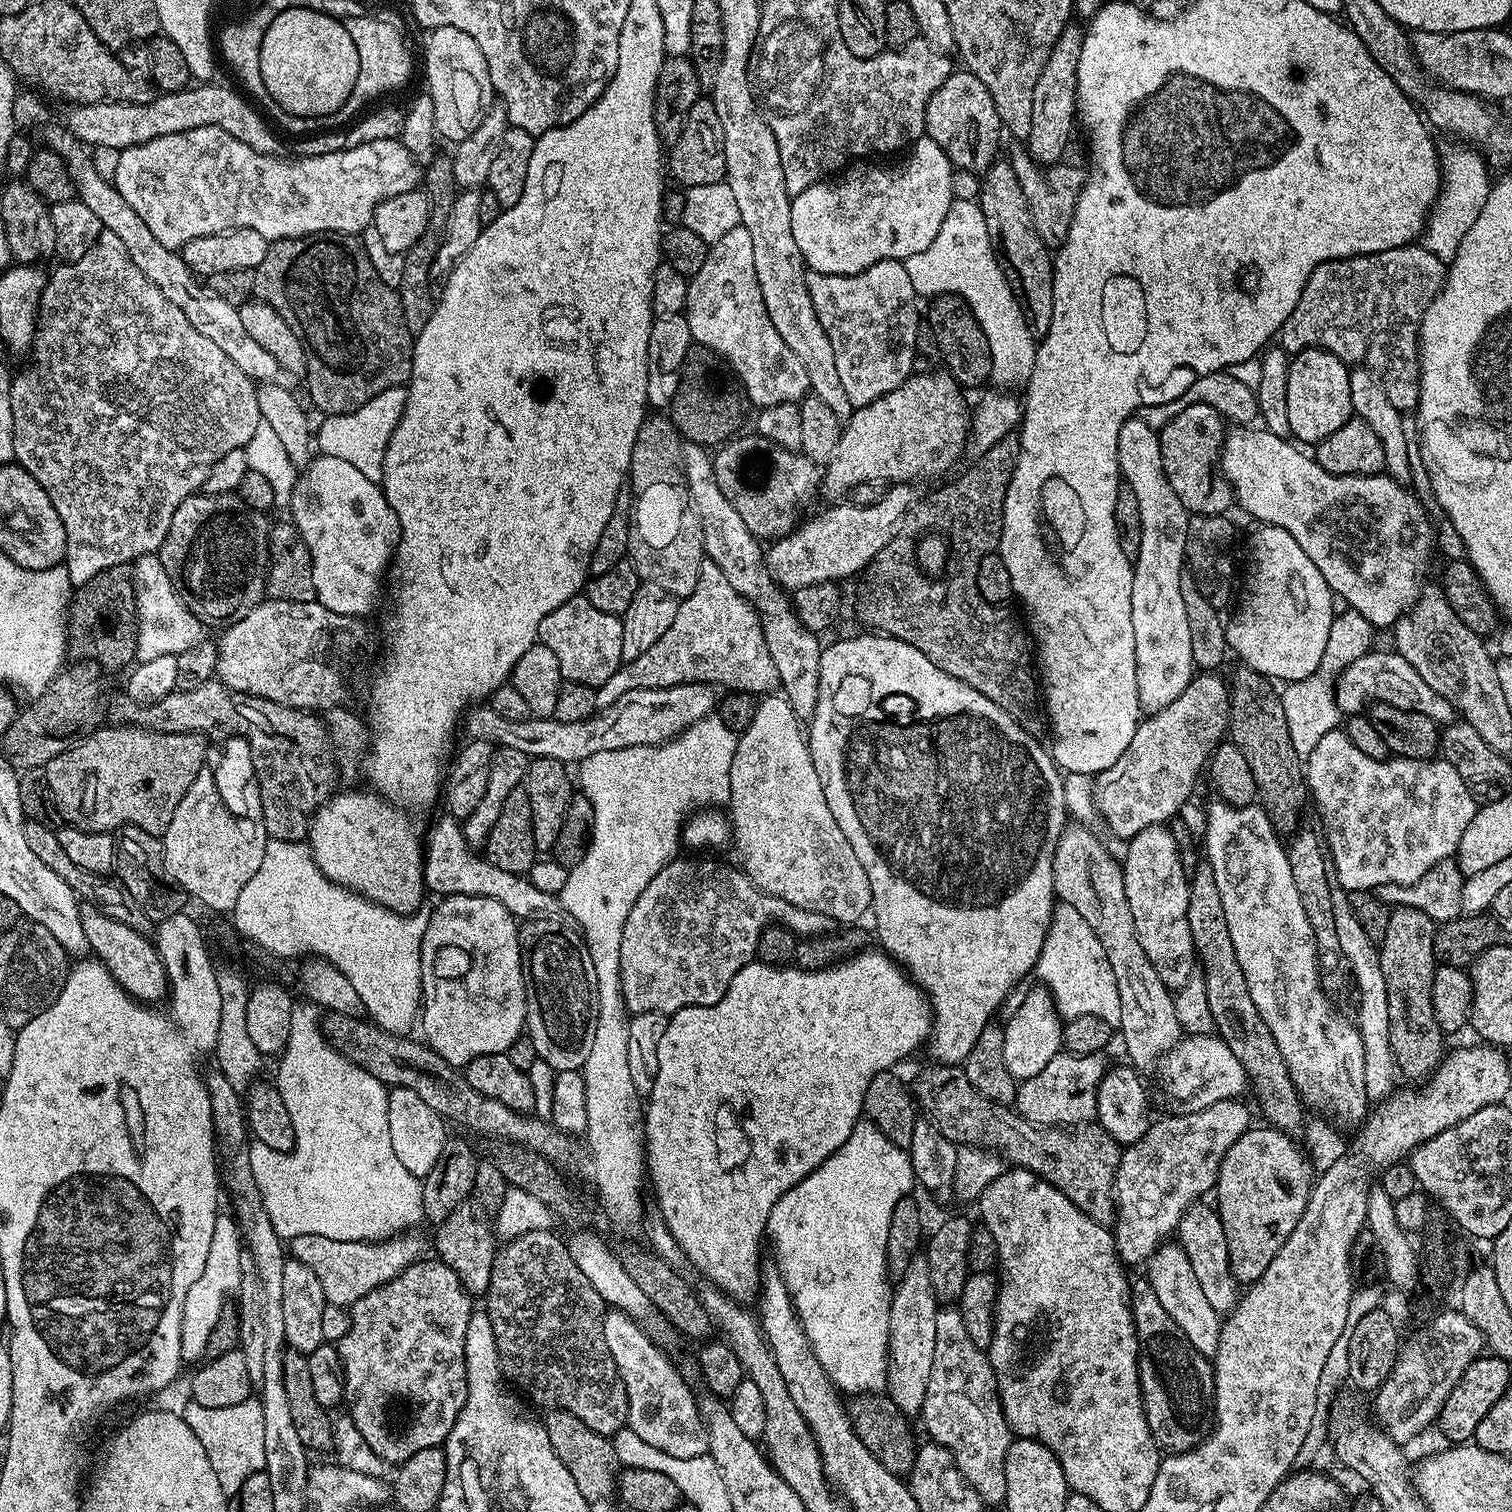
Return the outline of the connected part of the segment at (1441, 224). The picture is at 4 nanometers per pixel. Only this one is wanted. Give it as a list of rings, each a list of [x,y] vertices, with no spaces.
[[[1452,142],[1448,149],[1443,149],[1440,158],[1440,194],[1436,197],[1432,211],[1428,213],[1428,223],[1422,233],[1423,247],[1429,248],[1438,259],[1445,262],[1451,262],[1458,254],[1458,246],[1462,246],[1466,230],[1470,230],[1478,214],[1482,214],[1482,206],[1486,206],[1486,198],[1493,185],[1493,181],[1488,180],[1489,165],[1485,157],[1480,157],[1472,148],[1459,148],[1456,144],[1459,143]]]

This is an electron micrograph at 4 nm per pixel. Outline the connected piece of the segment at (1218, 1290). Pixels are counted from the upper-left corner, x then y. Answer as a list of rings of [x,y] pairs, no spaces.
[[[1204,1202],[1192,1203],[1184,1212],[1178,1227],[1178,1243],[1190,1258],[1190,1268],[1194,1270],[1206,1302],[1214,1306],[1217,1314],[1227,1314],[1236,1307],[1238,1299],[1238,1281],[1230,1270],[1230,1256],[1226,1250],[1226,1230],[1222,1230],[1220,1213],[1215,1207],[1204,1205]]]

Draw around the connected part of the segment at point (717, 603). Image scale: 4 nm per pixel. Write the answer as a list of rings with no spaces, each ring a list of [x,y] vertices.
[[[706,558],[699,568],[694,590],[677,603],[669,629],[644,654],[625,661],[601,684],[596,691],[596,702],[599,707],[604,707],[612,705],[629,690],[684,684],[728,686],[726,688],[731,691],[760,696],[775,691],[779,682],[759,617],[753,616],[748,600],[730,586],[722,570]]]

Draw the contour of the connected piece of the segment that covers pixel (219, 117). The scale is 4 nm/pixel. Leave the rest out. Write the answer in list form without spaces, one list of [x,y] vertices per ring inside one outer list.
[[[204,82],[199,86],[183,88],[180,92],[165,92],[145,104],[130,104],[119,100],[77,104],[67,109],[66,127],[85,146],[110,146],[121,149],[150,142],[166,134],[178,134],[198,126],[208,126],[208,122],[216,122],[216,126],[226,130],[226,134],[234,134],[238,142],[246,142],[246,146],[258,146],[259,152],[264,148],[270,148],[272,136],[266,136],[265,117],[255,107],[252,109],[247,104],[249,101],[241,96],[228,88],[219,88],[216,82]]]

